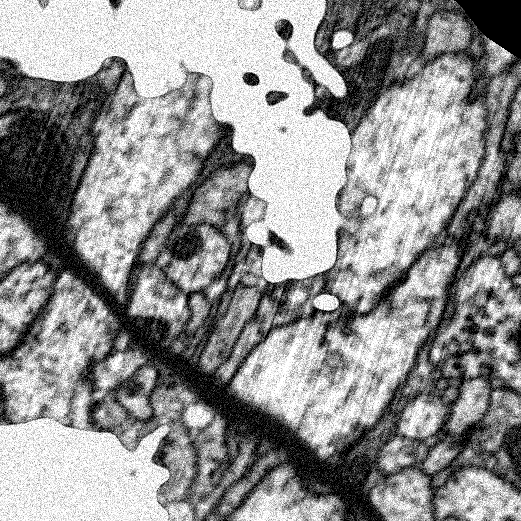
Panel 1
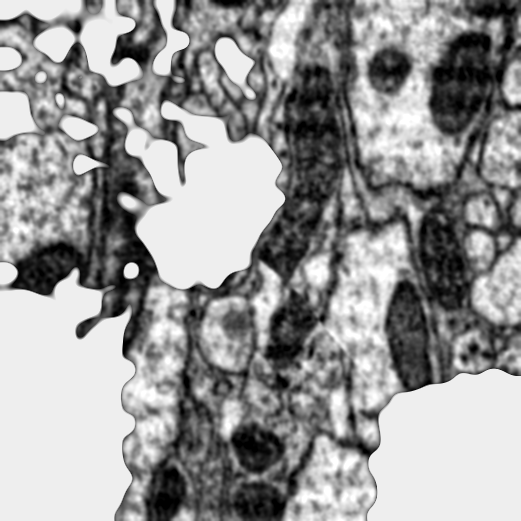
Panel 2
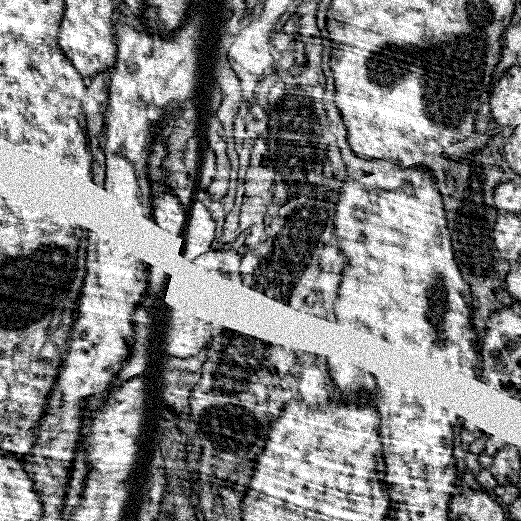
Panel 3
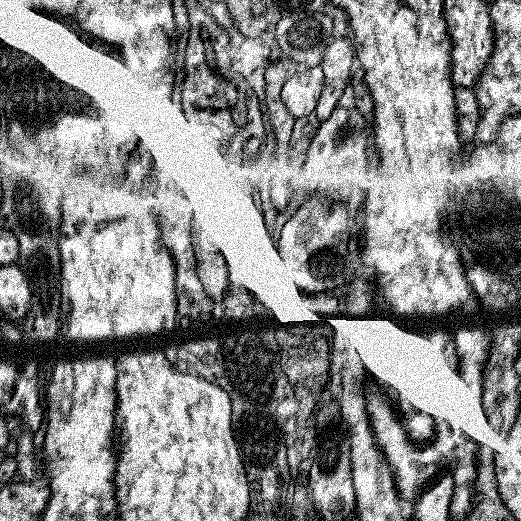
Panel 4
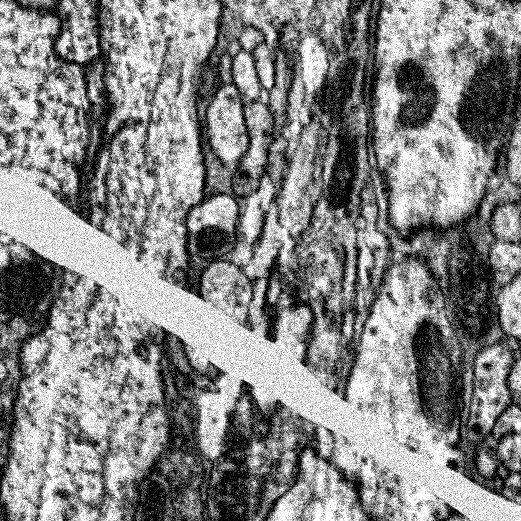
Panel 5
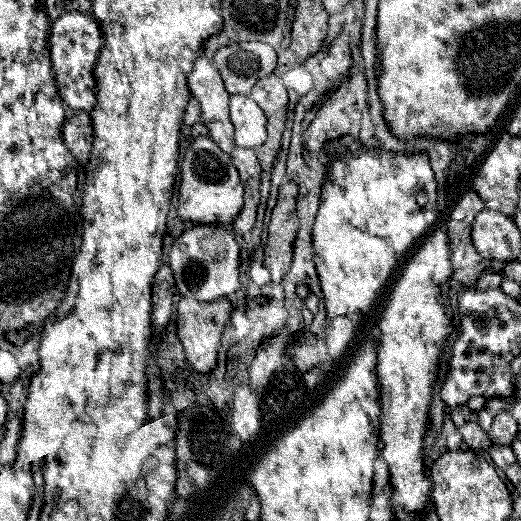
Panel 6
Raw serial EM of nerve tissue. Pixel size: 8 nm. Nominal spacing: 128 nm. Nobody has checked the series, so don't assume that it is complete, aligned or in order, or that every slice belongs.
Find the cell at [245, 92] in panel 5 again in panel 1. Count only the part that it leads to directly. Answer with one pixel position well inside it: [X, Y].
[118, 367]

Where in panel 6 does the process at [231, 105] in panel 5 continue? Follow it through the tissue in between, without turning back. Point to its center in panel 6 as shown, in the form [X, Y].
[211, 194]

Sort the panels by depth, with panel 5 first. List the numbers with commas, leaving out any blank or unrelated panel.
5, 2, 3, 4, 6, 1

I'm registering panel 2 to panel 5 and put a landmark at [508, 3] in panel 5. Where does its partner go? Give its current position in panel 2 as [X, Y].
[480, 5]

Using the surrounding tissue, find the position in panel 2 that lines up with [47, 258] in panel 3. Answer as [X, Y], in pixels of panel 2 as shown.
[68, 240]

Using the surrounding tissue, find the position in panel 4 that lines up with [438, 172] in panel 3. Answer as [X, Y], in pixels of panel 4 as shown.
[67, 229]

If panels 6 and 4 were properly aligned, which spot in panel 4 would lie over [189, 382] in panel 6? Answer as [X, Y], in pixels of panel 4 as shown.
[316, 341]

